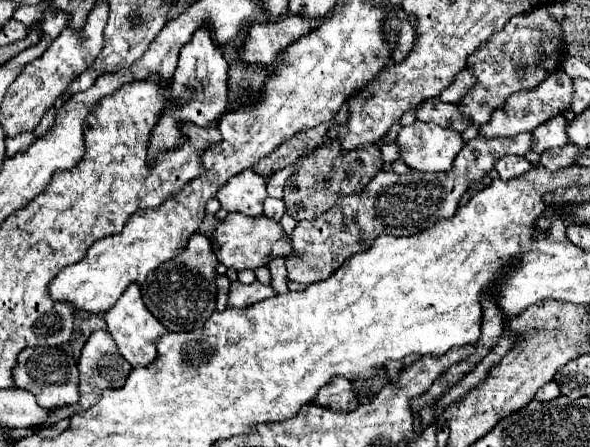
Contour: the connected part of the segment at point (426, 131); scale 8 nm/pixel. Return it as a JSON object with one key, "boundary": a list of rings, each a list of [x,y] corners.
{"boundary":[[[415,121],[397,135],[401,159],[405,165],[417,171],[449,171],[455,155],[463,147],[463,137],[433,123]]]}

